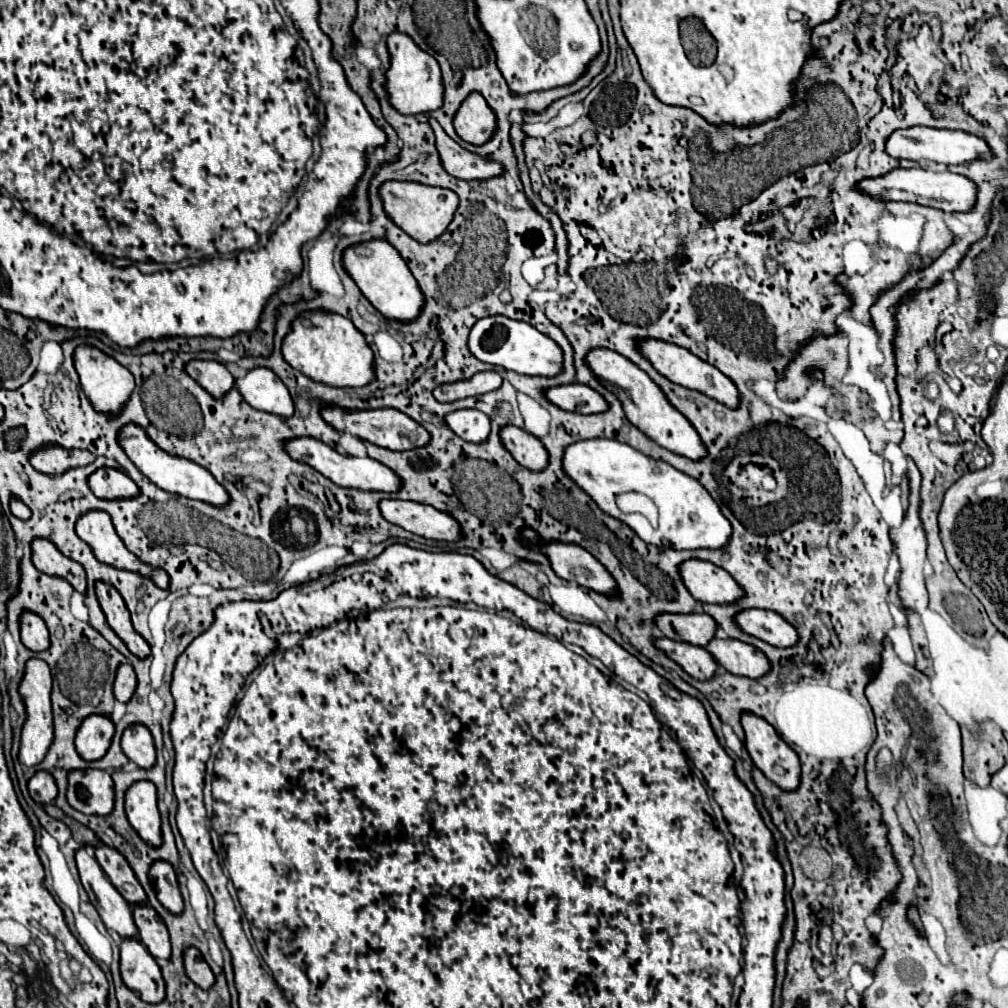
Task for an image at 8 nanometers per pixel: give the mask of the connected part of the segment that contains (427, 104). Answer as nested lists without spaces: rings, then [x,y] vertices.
[[[390,34],[388,36],[388,52],[390,52],[390,68],[386,70],[386,92],[392,108],[400,114],[420,114],[420,112],[432,112],[440,108],[442,102],[442,82],[440,82],[440,66],[438,62],[420,50],[412,38],[406,34]]]

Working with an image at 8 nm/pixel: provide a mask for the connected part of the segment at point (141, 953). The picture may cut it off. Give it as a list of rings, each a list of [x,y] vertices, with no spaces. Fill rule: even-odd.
[[[136,938],[120,942],[120,974],[124,984],[138,992],[144,1002],[164,1000],[164,980],[154,956]]]

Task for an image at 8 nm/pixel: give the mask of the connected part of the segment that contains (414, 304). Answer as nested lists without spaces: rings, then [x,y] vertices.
[[[368,240],[354,246],[348,246],[342,254],[342,264],[348,276],[356,282],[356,286],[362,290],[362,294],[368,298],[368,302],[386,318],[410,322],[424,304],[424,298],[420,294],[420,288],[416,286],[416,280],[412,272],[408,270],[404,258],[400,252],[388,242],[388,240]]]

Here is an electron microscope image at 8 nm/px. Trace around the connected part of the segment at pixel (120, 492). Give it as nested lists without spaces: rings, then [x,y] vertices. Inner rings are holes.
[[[108,466],[92,472],[88,476],[88,486],[98,498],[132,498],[138,494],[138,488],[128,474]]]

